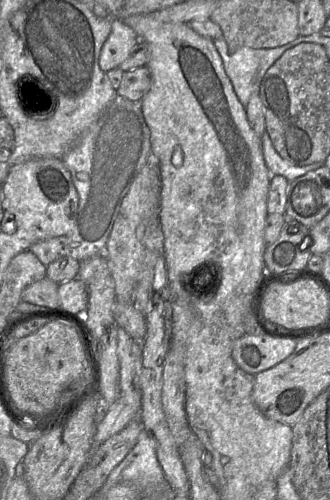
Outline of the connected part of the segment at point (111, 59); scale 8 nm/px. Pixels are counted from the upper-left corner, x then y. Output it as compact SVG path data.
M122 20L112 23L111 32L105 41L99 56L99 67L107 73L116 69L125 61L131 50L138 44L139 38L135 31Z

